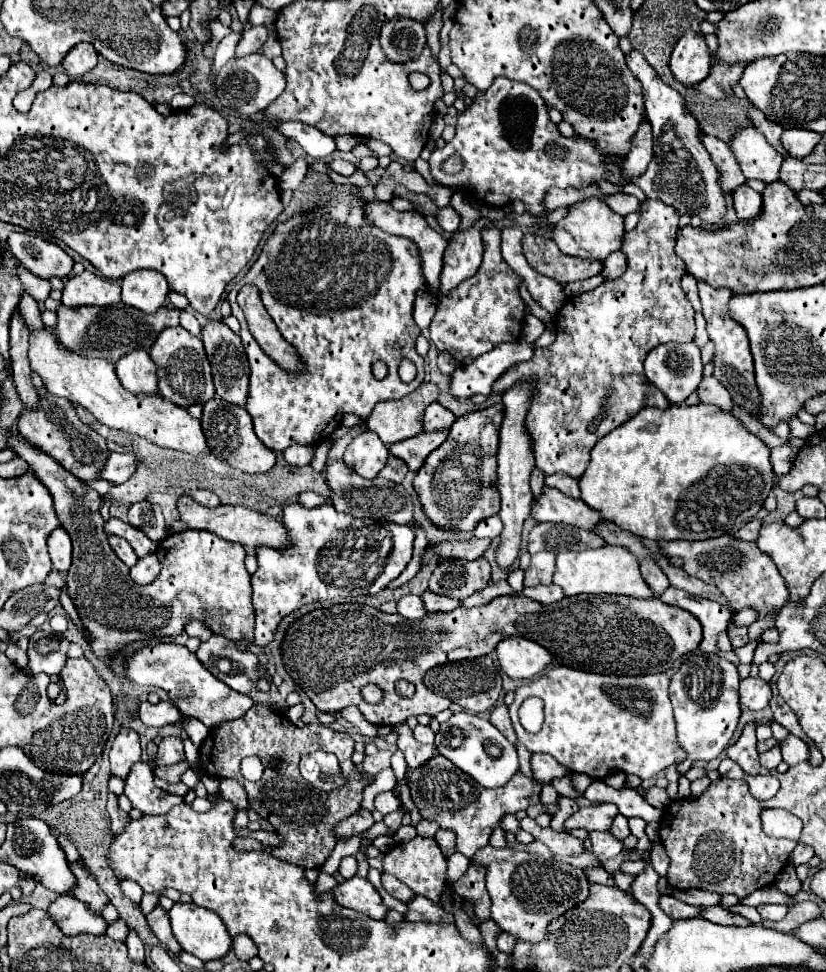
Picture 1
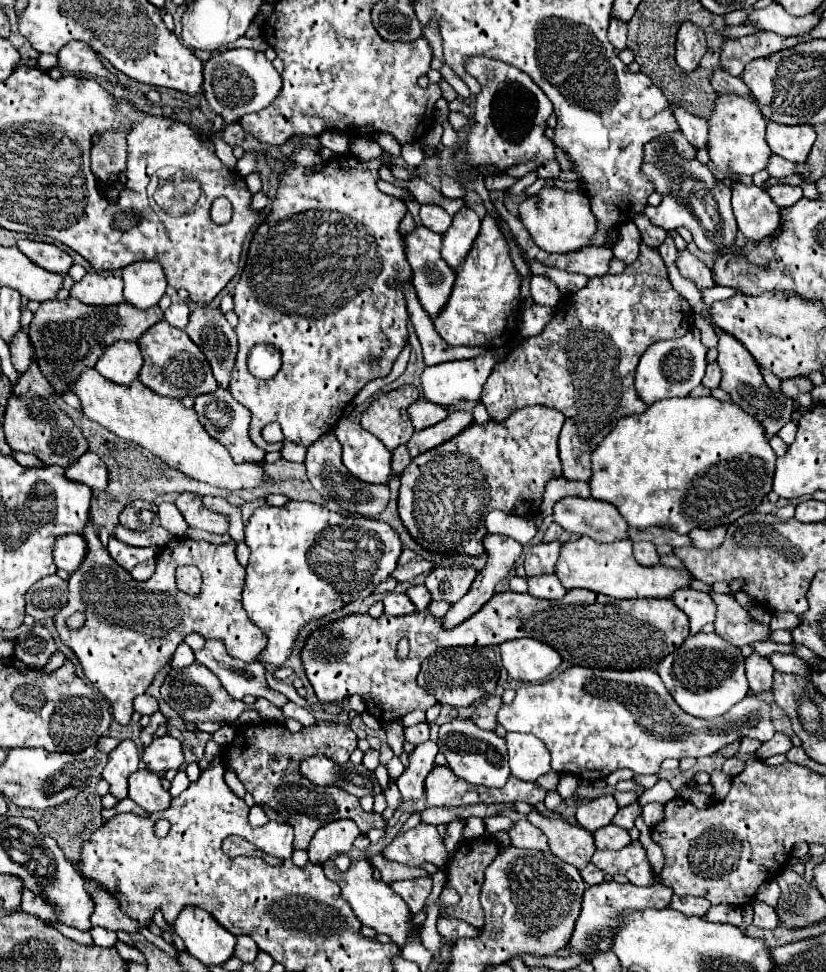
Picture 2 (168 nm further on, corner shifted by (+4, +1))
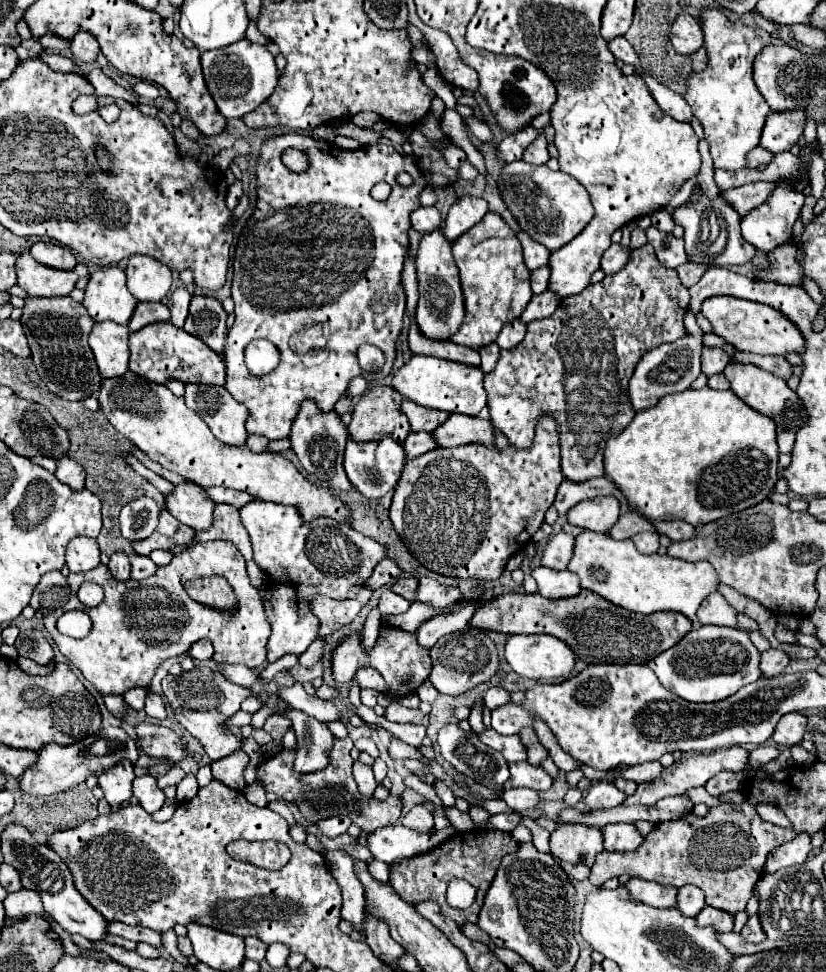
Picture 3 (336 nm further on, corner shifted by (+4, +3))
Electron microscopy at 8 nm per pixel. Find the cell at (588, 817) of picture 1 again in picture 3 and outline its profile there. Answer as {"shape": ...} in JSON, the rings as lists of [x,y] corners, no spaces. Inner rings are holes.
{"shape":[[[594,782],[584,796],[584,804],[588,810],[614,808],[614,806],[622,804],[624,798],[626,798],[626,794],[622,790],[618,790],[614,782]]]}

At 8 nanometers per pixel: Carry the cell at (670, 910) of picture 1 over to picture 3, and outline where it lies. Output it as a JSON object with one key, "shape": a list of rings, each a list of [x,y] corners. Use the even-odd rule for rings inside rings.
{"shape":[[[682,886],[678,890],[678,910],[690,918],[694,918],[704,908],[704,892],[698,886]]]}

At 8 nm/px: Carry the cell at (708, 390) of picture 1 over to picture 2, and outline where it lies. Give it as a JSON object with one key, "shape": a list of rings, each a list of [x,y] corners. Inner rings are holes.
{"shape":[[[716,362],[708,364],[708,368],[706,368],[706,376],[704,376],[702,384],[704,384],[706,388],[710,388],[710,390],[714,390],[714,388],[720,386],[720,368],[718,368]]]}

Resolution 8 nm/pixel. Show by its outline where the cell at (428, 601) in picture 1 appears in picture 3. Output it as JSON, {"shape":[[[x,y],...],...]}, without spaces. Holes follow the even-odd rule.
{"shape":[[[400,578],[398,582],[392,584],[392,590],[400,596],[404,596],[406,600],[414,602],[414,596],[416,596],[416,588],[418,588],[418,580],[416,578]]]}

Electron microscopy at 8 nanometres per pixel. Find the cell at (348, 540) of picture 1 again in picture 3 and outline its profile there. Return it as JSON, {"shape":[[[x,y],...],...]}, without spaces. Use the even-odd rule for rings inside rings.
{"shape":[[[250,500],[240,508],[240,522],[248,530],[254,562],[270,576],[272,600],[264,602],[266,616],[272,624],[268,662],[276,662],[284,654],[302,654],[316,638],[320,624],[310,610],[312,594],[326,594],[336,600],[348,598],[354,588],[370,578],[374,566],[386,556],[382,544],[364,538],[348,524],[338,524],[332,518],[302,522],[294,506]]]}

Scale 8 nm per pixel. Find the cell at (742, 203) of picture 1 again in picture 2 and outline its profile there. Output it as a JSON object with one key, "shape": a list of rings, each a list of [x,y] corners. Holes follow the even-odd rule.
{"shape":[[[750,184],[732,186],[732,208],[738,222],[738,230],[748,240],[762,240],[772,236],[780,224],[780,208],[770,200],[766,190]]]}

